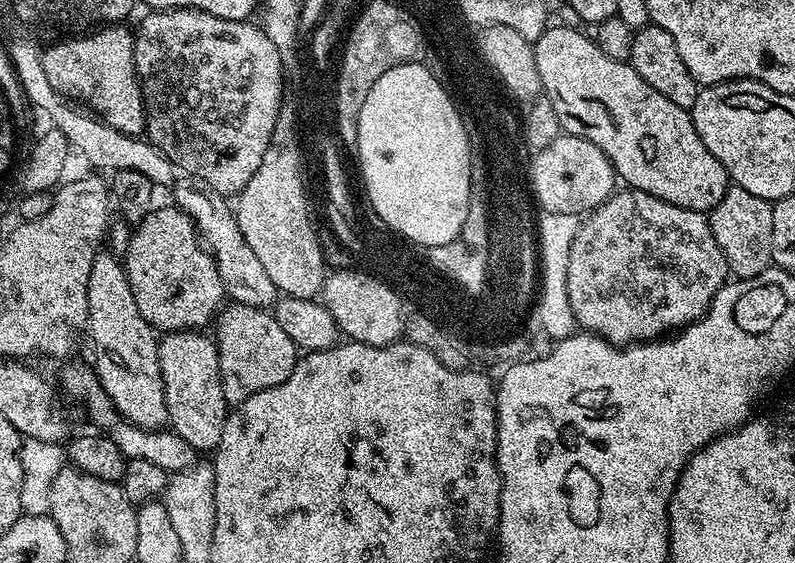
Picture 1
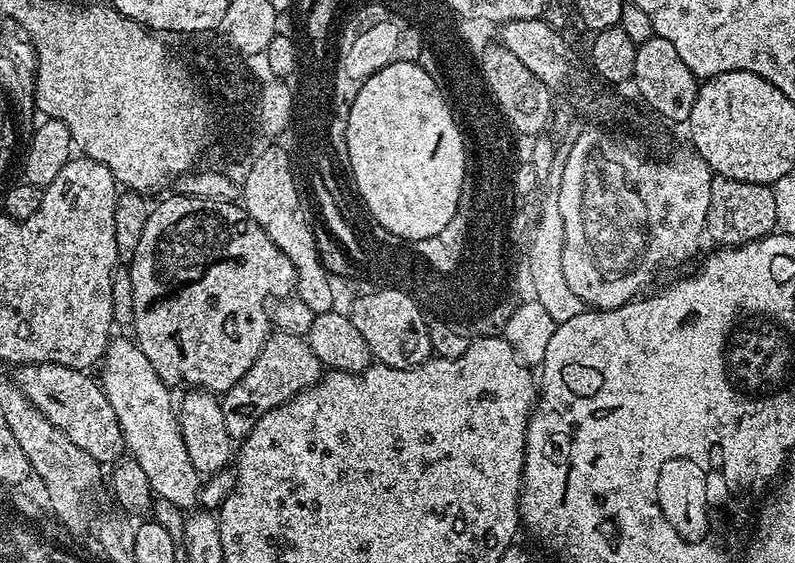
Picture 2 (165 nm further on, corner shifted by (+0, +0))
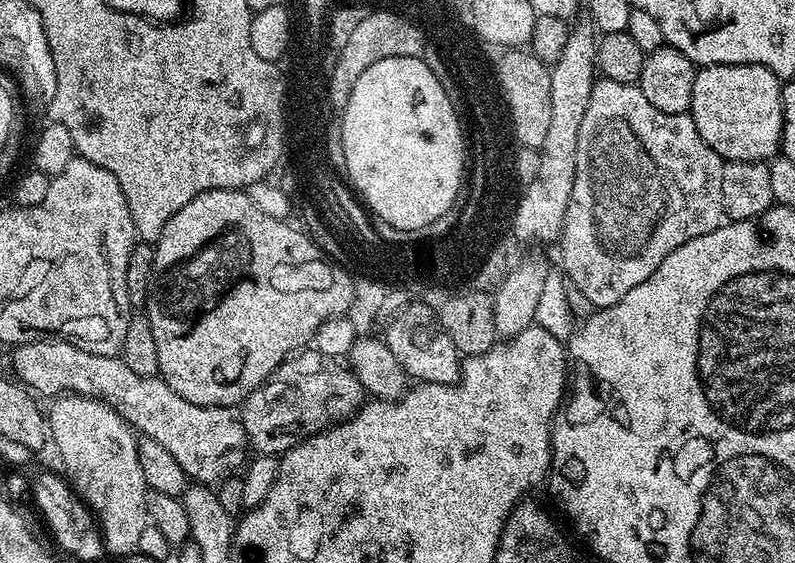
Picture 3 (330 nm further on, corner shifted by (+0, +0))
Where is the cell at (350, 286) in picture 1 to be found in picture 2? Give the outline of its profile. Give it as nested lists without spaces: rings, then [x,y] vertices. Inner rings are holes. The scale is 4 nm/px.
[[[383,292],[360,301],[356,306],[354,327],[366,338],[366,346],[370,346],[373,357],[391,368],[413,368],[433,355],[426,323],[412,307],[411,300],[399,292]]]

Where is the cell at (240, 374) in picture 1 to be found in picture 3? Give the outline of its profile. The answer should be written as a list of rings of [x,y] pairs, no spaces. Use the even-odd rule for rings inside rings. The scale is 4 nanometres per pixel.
[[[301,350],[281,362],[267,380],[244,399],[238,411],[248,435],[249,449],[261,456],[279,458],[315,432],[347,420],[365,400],[364,387],[351,368],[315,350]]]

